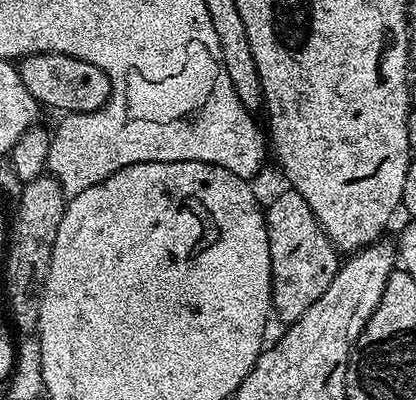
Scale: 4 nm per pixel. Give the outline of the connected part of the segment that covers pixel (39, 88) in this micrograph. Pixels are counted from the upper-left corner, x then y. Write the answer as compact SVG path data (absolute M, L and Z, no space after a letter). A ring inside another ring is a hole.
M41 49L36 55L26 55L19 60L18 70L22 77L22 85L26 85L30 97L34 97L41 108L53 107L59 113L81 115L98 110L110 97L112 90L106 73L98 69L98 65L90 65L90 61L75 59L62 53L54 53L50 49Z

